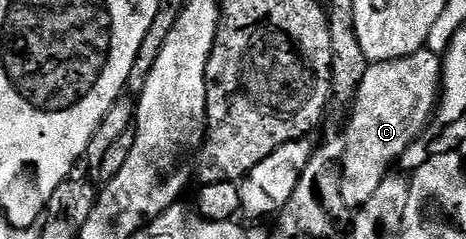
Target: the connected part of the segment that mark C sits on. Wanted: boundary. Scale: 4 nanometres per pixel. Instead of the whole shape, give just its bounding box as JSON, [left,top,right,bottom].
[341,48,443,212]

